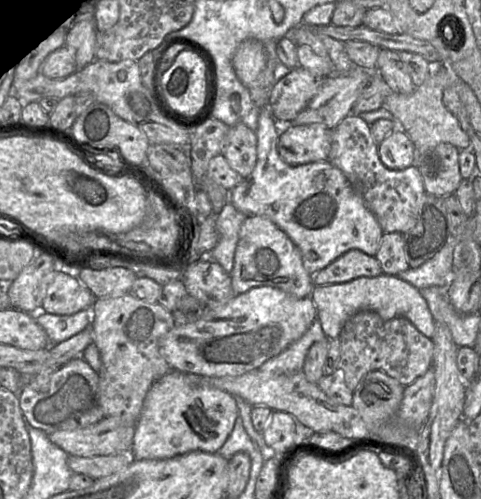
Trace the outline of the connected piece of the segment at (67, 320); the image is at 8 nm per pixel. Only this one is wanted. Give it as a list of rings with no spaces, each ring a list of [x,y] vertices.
[[[88,309],[72,315],[56,315],[39,310],[34,314],[34,318],[45,330],[50,344],[58,344],[91,325],[92,312]]]

